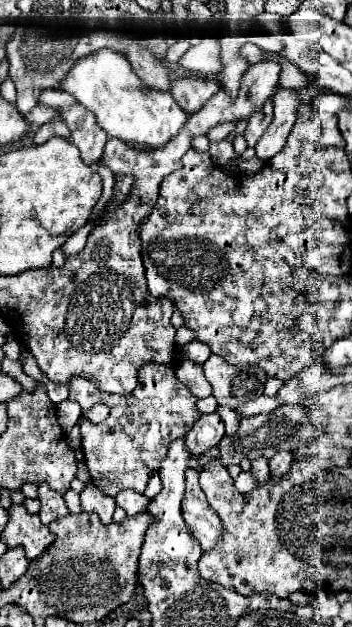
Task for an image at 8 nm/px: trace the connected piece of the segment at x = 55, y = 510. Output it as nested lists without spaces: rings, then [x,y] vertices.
[[[40,483],[38,495],[40,495],[38,499],[40,499],[40,505],[42,505],[42,509],[40,509],[38,515],[40,515],[40,519],[42,519],[44,525],[50,525],[58,517],[70,515],[70,509],[66,507],[66,501],[62,499],[62,495],[56,493],[56,491],[52,491],[46,483]]]

